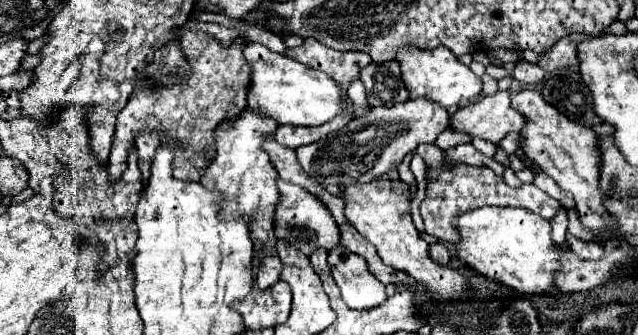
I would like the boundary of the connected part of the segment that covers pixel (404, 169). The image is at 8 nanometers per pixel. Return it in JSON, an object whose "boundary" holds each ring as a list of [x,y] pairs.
{"boundary":[[[408,155],[404,157],[404,161],[398,165],[398,173],[400,173],[400,179],[402,179],[406,185],[410,185],[410,189],[412,189],[410,199],[414,201],[418,187],[416,187],[416,179],[414,179],[414,175],[412,175],[412,171],[410,171],[410,159],[412,159],[412,157],[408,157]]]}

